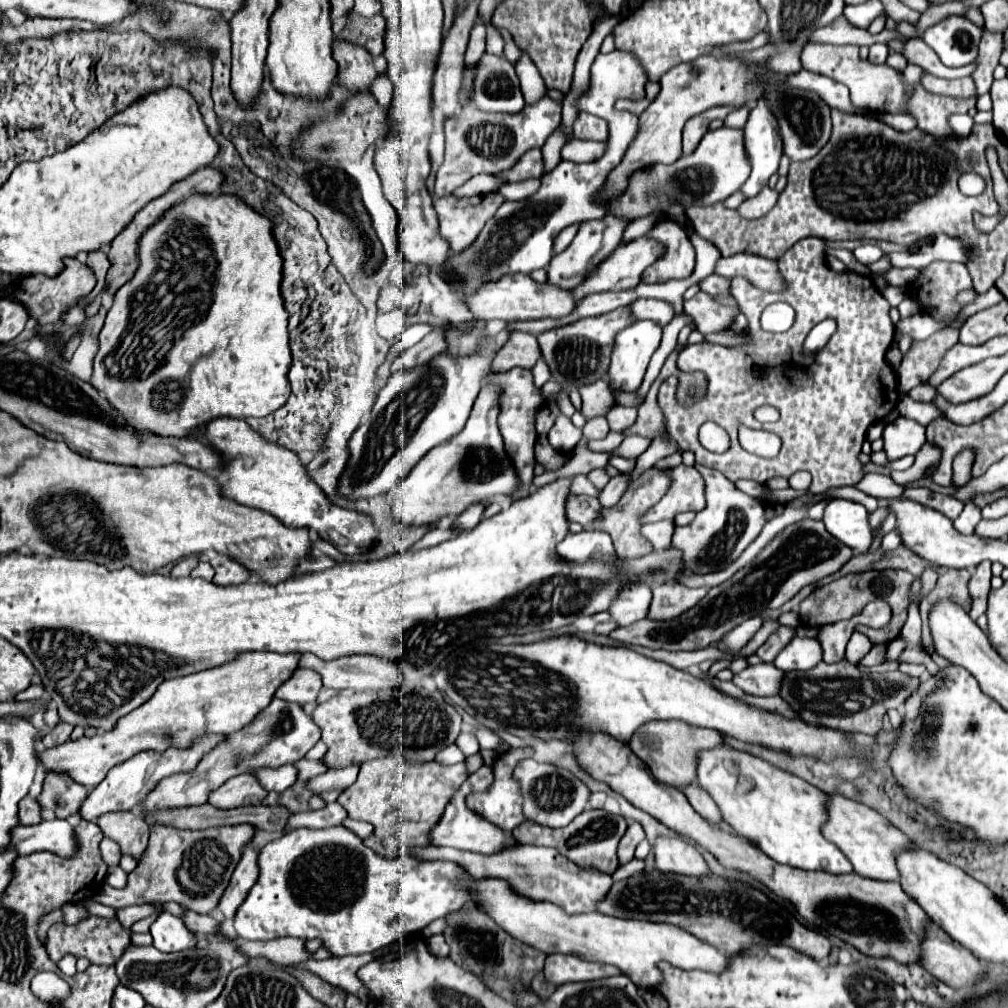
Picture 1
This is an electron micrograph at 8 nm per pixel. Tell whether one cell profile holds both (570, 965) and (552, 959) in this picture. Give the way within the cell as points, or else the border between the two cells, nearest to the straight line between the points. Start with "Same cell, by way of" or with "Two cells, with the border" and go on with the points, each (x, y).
Same cell, by way of (561, 963)

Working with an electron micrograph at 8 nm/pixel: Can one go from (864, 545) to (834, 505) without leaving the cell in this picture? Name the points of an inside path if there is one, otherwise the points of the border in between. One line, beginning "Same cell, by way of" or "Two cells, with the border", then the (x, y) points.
Same cell, by way of (864, 533)

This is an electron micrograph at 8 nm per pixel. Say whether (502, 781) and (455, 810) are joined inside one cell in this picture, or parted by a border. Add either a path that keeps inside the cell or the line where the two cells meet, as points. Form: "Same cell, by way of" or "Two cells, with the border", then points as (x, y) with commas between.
Two cells, with the border (492, 767), (493, 783), (489, 786), (489, 789), (470, 793), (467, 796), (466, 805), (475, 814), (482, 816), (508, 835), (512, 835)

